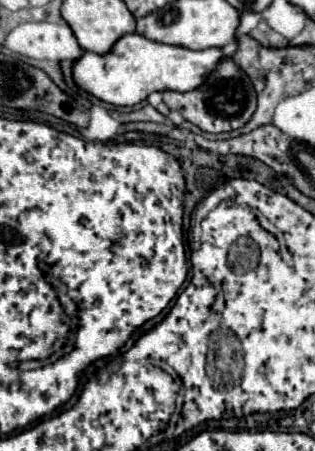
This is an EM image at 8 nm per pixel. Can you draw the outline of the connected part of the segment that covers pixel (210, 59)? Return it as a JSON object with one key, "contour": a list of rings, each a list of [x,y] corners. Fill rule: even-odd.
{"contour":[[[129,33],[121,37],[105,55],[87,51],[79,61],[75,61],[73,77],[79,87],[97,99],[111,105],[131,107],[145,101],[153,91],[193,91],[199,83],[203,83],[203,79],[207,79],[219,59],[225,59],[223,49],[219,47],[193,51],[179,45],[151,41],[139,33]]]}

